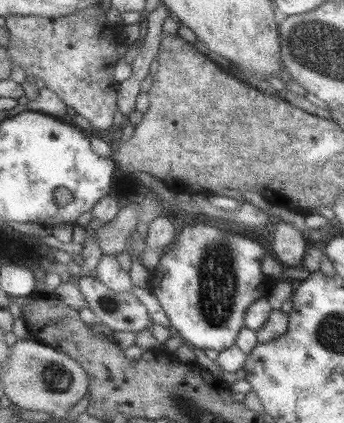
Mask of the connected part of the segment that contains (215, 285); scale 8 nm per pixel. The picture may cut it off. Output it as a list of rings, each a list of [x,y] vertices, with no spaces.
[[[205,223],[181,227],[174,240],[175,247],[165,251],[151,271],[150,292],[186,344],[201,350],[231,347],[239,329],[244,327],[245,309],[276,284],[273,277],[261,272],[263,245],[256,237]]]

